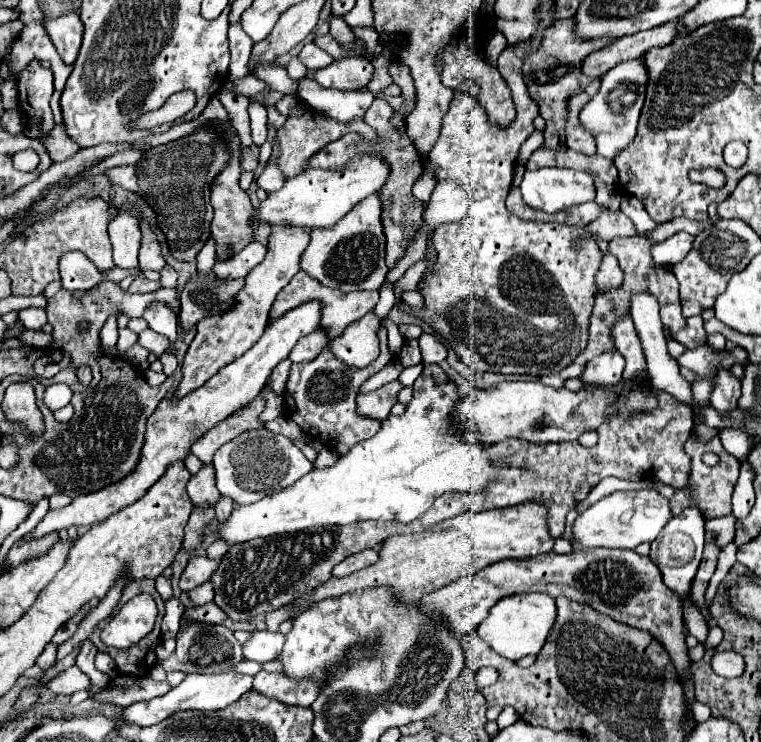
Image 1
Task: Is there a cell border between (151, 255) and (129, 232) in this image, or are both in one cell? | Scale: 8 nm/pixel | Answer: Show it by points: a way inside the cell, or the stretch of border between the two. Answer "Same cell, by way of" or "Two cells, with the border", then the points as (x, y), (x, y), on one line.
Two cells, with the border (138, 265), (138, 253), (142, 238), (140, 221)

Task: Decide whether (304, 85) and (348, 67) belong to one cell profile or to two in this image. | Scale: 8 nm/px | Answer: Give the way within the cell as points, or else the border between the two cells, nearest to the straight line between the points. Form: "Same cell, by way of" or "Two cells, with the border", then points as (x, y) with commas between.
Two cells, with the border (315, 79), (323, 88), (334, 88), (335, 90), (344, 91), (361, 91), (367, 89)

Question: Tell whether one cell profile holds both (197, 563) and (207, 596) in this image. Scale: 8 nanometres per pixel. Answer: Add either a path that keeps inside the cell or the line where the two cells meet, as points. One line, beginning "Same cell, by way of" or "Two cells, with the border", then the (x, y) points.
Two cells, with the border (188, 593), (190, 591), (193, 591), (194, 589), (197, 589), (199, 586), (202, 586), (204, 583), (210, 581)

